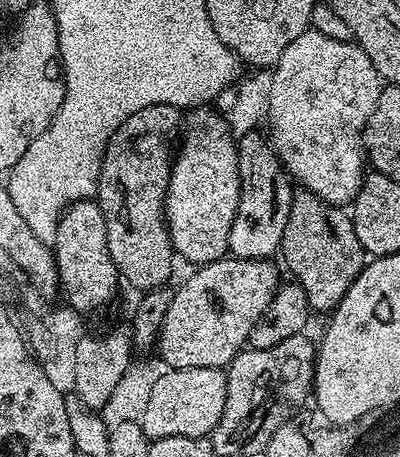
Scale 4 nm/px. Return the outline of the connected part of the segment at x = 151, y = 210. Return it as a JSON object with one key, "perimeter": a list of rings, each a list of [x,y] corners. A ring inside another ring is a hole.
{"perimeter":[[[171,104],[144,106],[144,110],[136,110],[136,114],[129,116],[120,130],[112,134],[104,150],[96,202],[104,214],[108,230],[108,254],[112,254],[112,262],[116,262],[119,277],[125,283],[127,280],[138,294],[167,287],[171,283],[170,275],[174,272],[176,253],[170,237],[170,226],[166,222],[166,191],[170,185],[170,168],[174,164],[183,128],[183,109]]]}

